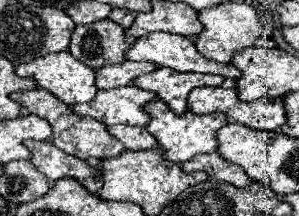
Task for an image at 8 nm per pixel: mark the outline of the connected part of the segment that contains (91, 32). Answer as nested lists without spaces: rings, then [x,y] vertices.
[[[105,18],[105,20],[99,20],[99,22],[93,22],[93,24],[87,24],[87,26],[77,26],[75,30],[73,30],[73,38],[71,38],[71,46],[69,46],[69,52],[77,58],[77,60],[81,60],[81,62],[85,62],[87,66],[91,66],[91,68],[101,68],[101,66],[107,66],[107,64],[119,64],[121,60],[125,60],[125,50],[129,50],[129,38],[125,38],[125,30],[117,24],[117,22],[113,22],[113,20],[109,20],[109,18]]]

